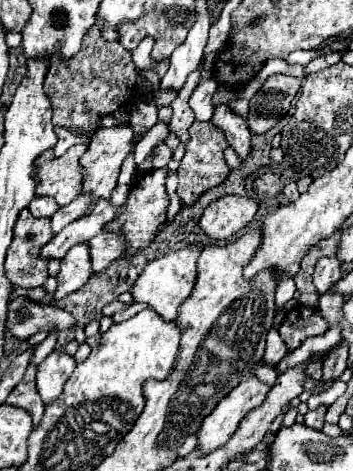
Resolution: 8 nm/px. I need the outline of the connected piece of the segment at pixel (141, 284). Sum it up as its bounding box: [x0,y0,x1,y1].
[130,246,202,322]

